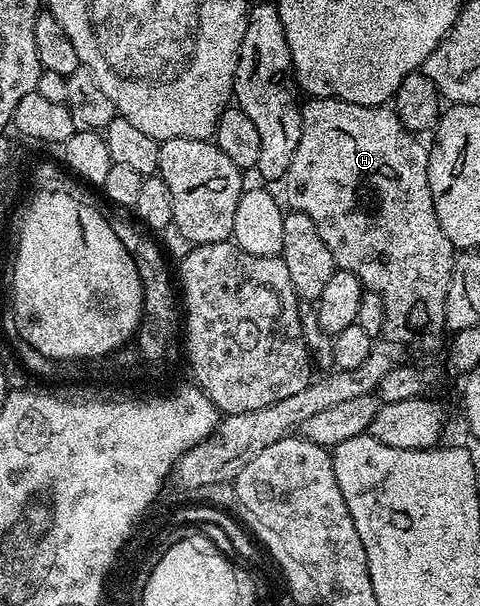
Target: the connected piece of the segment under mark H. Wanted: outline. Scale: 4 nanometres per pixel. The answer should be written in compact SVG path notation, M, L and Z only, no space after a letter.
M311 98L302 105L303 121L301 122L301 142L297 142L297 150L293 150L293 162L289 162L289 170L285 177L287 184L287 200L299 212L304 212L311 219L310 227L319 236L321 242L329 250L336 269L355 274L366 291L377 294L385 306L385 322L383 336L395 344L411 344L418 336L439 336L447 328L445 308L449 294L449 282L453 274L457 249L445 238L445 230L441 230L441 222L437 222L437 214L433 210L433 194L429 190L429 148L422 144L416 133L410 132L399 120L394 107L357 106L344 100L321 100Z

